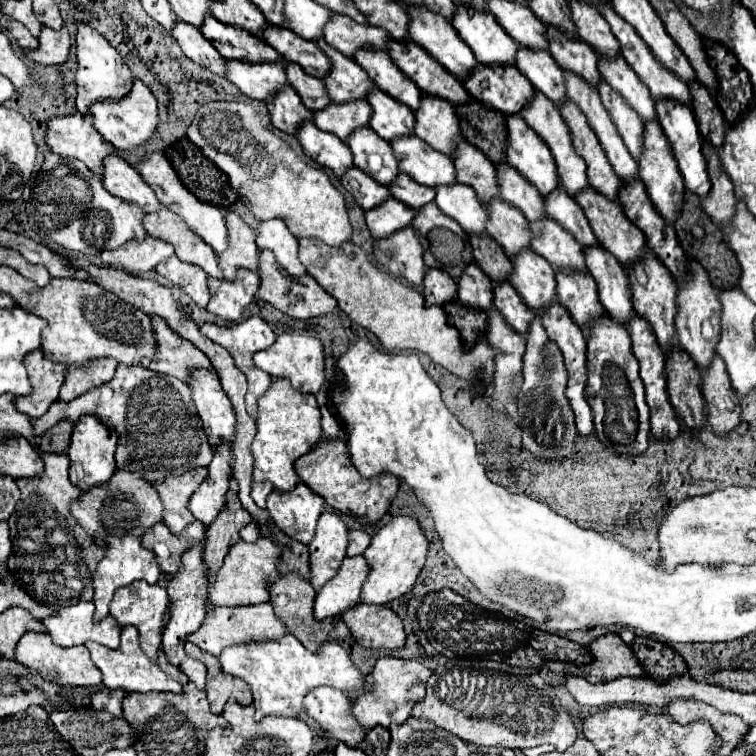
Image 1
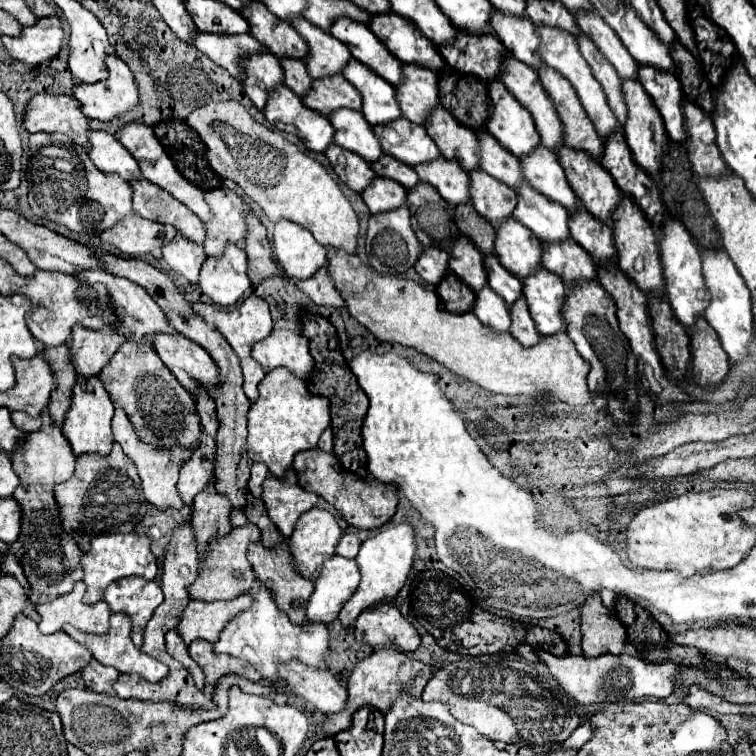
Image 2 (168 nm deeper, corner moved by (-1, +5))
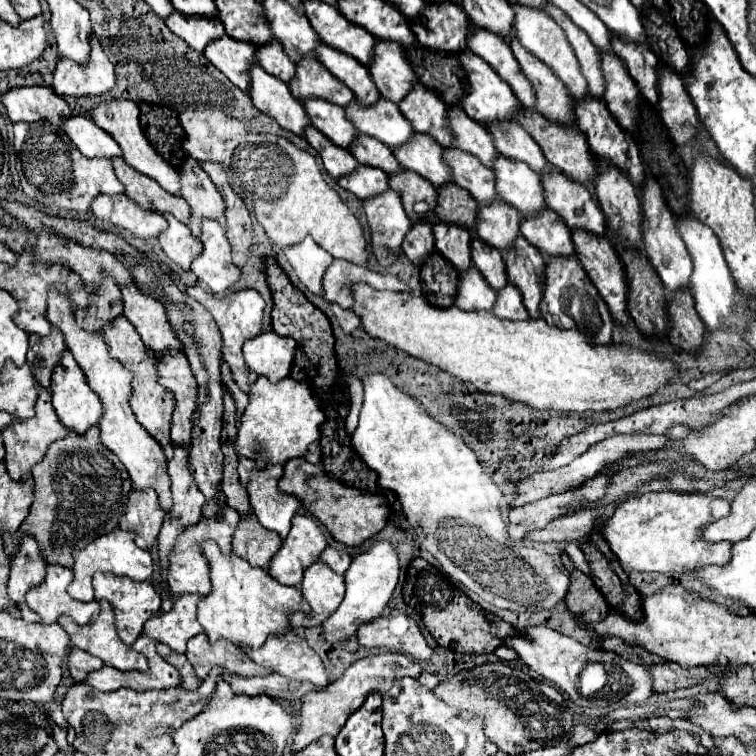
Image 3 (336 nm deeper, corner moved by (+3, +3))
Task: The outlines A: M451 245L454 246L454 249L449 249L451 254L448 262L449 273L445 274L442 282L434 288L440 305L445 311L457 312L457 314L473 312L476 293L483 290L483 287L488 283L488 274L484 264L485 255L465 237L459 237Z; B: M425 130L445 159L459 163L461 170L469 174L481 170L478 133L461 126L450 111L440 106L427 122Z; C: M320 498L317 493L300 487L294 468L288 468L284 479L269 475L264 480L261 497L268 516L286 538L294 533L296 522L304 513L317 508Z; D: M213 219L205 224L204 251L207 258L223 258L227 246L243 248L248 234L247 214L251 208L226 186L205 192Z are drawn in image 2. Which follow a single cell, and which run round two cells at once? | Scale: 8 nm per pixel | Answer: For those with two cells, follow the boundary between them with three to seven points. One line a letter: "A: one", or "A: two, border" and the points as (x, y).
A: two, border (449, 272), (452, 272), (476, 292)
B: one
C: one
D: one

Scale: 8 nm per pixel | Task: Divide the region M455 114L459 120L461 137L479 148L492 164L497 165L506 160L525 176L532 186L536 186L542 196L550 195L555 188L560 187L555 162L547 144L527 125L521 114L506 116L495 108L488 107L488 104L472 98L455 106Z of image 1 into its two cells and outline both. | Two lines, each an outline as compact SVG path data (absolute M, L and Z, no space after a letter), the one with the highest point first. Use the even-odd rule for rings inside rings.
M472 98L455 106L455 114L464 140L479 148L494 165L506 159L506 115Z
M520 115L506 116L506 162L536 186L542 196L560 187L553 156L546 143Z

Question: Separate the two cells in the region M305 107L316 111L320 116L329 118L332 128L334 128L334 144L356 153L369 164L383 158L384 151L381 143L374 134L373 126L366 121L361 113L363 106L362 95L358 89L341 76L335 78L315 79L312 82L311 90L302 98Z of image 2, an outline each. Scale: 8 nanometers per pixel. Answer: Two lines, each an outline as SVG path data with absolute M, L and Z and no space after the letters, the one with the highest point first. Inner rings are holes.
M341 76L313 80L311 90L302 102L325 118L331 118L338 110L361 111L363 106L358 89Z
M338 110L329 120L334 128L335 145L356 153L369 164L383 158L381 143L361 111Z

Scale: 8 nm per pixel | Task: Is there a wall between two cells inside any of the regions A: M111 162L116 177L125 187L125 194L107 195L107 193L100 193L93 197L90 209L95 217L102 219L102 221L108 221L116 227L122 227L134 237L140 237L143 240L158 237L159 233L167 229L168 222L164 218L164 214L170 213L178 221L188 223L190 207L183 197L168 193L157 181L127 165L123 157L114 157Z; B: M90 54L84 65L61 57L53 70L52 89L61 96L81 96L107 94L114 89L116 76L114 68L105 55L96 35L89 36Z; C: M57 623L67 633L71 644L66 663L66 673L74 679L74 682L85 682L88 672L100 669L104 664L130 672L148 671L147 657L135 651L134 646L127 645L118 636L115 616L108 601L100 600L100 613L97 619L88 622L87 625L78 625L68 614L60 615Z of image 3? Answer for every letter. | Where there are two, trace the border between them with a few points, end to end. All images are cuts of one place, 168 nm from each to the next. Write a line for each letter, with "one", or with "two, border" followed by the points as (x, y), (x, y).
A: two, border (125, 193), (143, 208), (149, 208), (163, 214)
B: one
C: two, border (71, 646), (77, 646), (97, 656), (104, 663)

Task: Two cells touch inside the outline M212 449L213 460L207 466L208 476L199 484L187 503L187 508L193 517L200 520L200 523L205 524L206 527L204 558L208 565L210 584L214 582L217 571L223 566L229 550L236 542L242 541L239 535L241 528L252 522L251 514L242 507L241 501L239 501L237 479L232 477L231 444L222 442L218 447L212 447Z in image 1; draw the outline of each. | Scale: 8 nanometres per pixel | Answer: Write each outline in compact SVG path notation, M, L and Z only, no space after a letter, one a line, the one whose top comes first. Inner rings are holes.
M222 442L212 449L213 460L207 466L208 476L199 484L187 503L193 517L205 524L205 527L211 525L225 508L226 495L232 478L231 444Z
M230 478L225 508L217 518L206 527L204 558L208 565L209 583L214 582L216 573L224 564L224 559L236 542L242 541L239 532L243 526L252 522L252 516L239 501L239 484Z

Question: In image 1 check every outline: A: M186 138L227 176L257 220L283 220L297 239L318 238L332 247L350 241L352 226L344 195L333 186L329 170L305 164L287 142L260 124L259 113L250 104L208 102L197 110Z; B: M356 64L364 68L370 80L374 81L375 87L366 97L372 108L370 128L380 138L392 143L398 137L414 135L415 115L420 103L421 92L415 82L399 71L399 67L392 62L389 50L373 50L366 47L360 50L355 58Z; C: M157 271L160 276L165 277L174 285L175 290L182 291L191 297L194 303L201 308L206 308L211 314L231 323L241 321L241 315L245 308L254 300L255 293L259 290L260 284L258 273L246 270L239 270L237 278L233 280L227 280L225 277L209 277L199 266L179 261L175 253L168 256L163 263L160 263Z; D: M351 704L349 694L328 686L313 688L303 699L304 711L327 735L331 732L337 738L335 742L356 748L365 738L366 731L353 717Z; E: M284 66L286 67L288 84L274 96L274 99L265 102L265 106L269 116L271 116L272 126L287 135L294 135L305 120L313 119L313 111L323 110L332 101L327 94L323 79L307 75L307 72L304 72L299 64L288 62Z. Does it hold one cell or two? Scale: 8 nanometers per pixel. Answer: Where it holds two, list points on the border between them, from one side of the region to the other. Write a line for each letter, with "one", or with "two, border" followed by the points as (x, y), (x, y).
A: one
B: two, border (375, 87), (378, 87), (395, 100), (406, 104), (413, 111)
C: two, border (208, 275), (205, 278), (209, 295), (206, 307)
D: one
E: two, border (288, 82), (298, 95), (300, 101), (312, 111)

